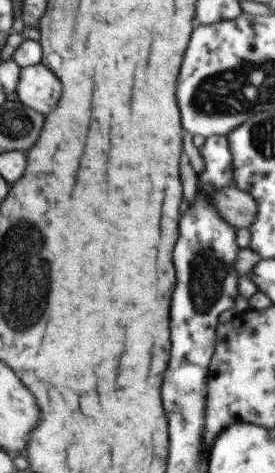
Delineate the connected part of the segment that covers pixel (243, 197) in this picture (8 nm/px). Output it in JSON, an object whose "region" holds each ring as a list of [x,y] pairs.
{"region":[[[235,185],[216,189],[210,193],[210,199],[218,207],[218,213],[236,229],[249,229],[256,219],[256,201],[247,191],[238,189]]]}

